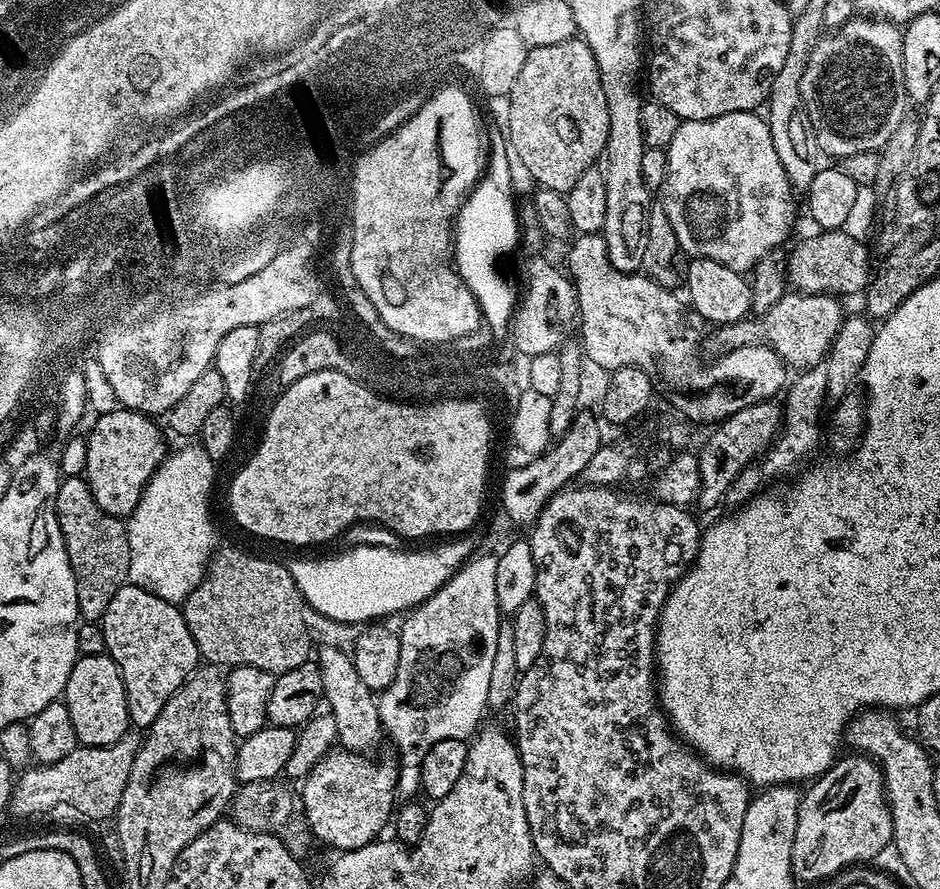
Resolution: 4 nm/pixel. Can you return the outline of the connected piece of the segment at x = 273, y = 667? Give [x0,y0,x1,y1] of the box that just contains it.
[182,548,314,674]

